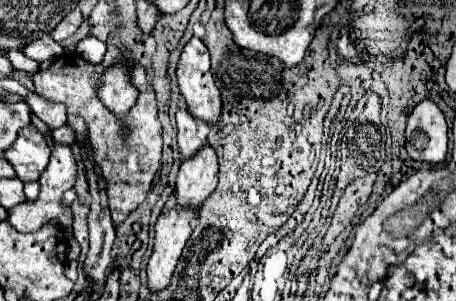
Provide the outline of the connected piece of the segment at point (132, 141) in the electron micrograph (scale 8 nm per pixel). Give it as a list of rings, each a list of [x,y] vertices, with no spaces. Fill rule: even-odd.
[[[110,44],[102,64],[98,64],[98,66],[88,64],[76,52],[66,52],[54,60],[50,70],[38,70],[34,74],[36,94],[40,94],[52,102],[64,104],[68,108],[68,112],[76,112],[76,114],[84,116],[88,134],[90,134],[90,142],[92,142],[94,160],[100,166],[102,176],[108,184],[108,200],[110,200],[110,212],[112,212],[114,226],[124,222],[128,218],[128,214],[146,200],[152,178],[160,168],[160,152],[162,152],[162,136],[160,136],[162,126],[156,116],[156,98],[154,98],[152,86],[146,78],[146,70],[140,64],[136,64],[132,60],[132,66],[130,66],[130,80],[132,80],[134,88],[138,90],[138,100],[130,108],[128,114],[124,114],[124,116],[112,114],[98,98],[96,88],[100,84],[100,76],[110,66],[120,64],[122,58],[124,58],[122,52]],[[126,126],[128,126],[130,134],[124,138],[122,128],[126,128]]]

